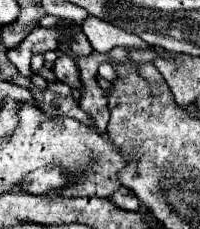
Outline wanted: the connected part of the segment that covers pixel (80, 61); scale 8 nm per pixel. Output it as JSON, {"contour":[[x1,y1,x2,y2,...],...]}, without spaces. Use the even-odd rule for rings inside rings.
{"contour":[[96,54,96,60,76,56,74,62,78,64,80,82,82,82,80,108,94,120,94,130,98,134,104,134,106,124,108,124,108,116,110,116,108,96,106,96,106,90,102,90,96,80,96,68,102,64,102,54]]}

